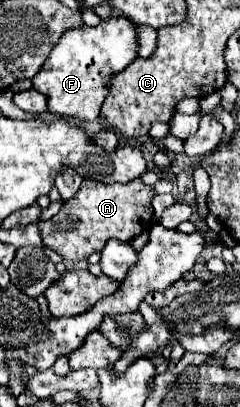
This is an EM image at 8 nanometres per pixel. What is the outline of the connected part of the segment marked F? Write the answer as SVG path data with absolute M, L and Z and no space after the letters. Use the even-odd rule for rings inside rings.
M112 17L96 27L82 25L66 31L60 43L52 49L44 67L32 79L36 89L48 97L48 111L74 117L82 121L94 121L100 113L100 105L108 95L110 79L120 73L132 59L138 57L136 25L128 17Z

